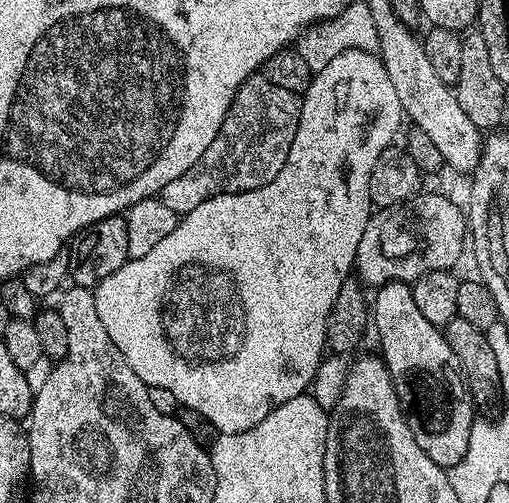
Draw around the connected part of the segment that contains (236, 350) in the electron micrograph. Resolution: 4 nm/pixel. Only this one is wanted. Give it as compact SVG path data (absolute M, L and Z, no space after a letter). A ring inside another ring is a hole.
M350 49L349 51L341 51L341 55L337 55L337 59L333 59L333 63L325 63L322 71L310 78L307 89L301 93L297 131L291 140L285 163L281 167L281 171L277 171L277 175L272 181L249 191L222 193L216 197L205 199L205 203L201 203L201 207L193 207L193 211L182 214L179 218L179 225L173 227L173 231L169 231L169 235L165 235L165 239L161 239L161 243L157 243L157 247L153 247L153 251L149 251L149 255L128 259L117 271L113 271L113 275L101 279L101 283L95 286L93 292L97 303L97 316L101 318L105 331L109 331L109 339L113 339L117 351L121 351L125 363L129 363L129 367L133 367L133 371L137 371L137 375L149 387L165 387L165 391L170 391L178 399L180 405L193 407L193 411L201 411L201 415L205 415L205 419L209 419L209 423L213 423L213 427L220 434L240 433L246 429L252 429L254 425L261 423L261 419L265 419L265 415L269 415L277 407L281 407L281 403L289 403L289 399L307 393L312 388L315 372L319 364L323 362L327 349L327 320L333 309L333 299L337 299L337 291L341 291L341 283L345 283L352 276L355 267L355 256L357 255L357 243L361 243L361 235L365 232L365 227L369 223L373 212L373 206L369 199L369 175L373 175L373 163L377 163L377 159L381 159L381 151L392 148L394 141L391 140L398 135L399 124L404 124L404 121L405 114L401 107L401 99L397 99L397 91L393 88L393 82L389 79L389 75L383 66L383 59L378 52L370 49Z

